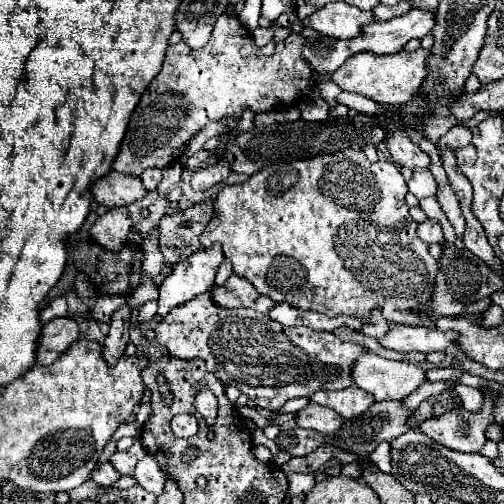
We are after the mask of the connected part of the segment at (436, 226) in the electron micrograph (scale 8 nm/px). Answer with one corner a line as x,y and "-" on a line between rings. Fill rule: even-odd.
423,220
419,222
419,228
417,228
417,236
425,242
425,244
439,244
443,240
443,230
441,230
441,224
437,220

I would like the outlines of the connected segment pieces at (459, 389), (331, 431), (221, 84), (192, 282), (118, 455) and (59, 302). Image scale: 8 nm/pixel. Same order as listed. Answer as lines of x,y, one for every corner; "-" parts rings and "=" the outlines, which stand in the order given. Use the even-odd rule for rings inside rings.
457,384
457,386
455,386
455,392
457,392
457,396
461,396
461,402
463,402
463,406
465,406
467,410
475,412
475,410
481,408
483,396
481,396
481,392
477,392
475,388
469,388
469,386
465,386
465,384
=
311,402
307,408
303,408
297,416
297,424
301,428
313,428
313,430
321,432
323,436
335,436
341,430
343,422
345,420
337,412
333,412
325,406
319,406
315,402
=
221,14
217,18
211,38
203,48
193,50
183,40
177,44
171,44
167,48
163,70
153,78
153,82
141,96
137,110
131,116
129,128
121,142
121,150
113,162
113,170
139,176
145,168
165,168
181,156
181,152
185,150
185,144
209,122
221,122
221,120
239,122
245,108
249,108
255,114
261,114
261,112
271,112
277,106
287,108
295,104
295,98
313,92
317,84
309,62
301,54
307,44
309,40
303,38
301,34
289,34
285,40
285,50
281,54
277,52
273,56
257,54
259,48
253,44
251,32
245,30
235,16
229,16
229,14
=
213,244
211,248
197,250
185,256
181,262
171,264
171,274
167,274
159,284
157,314
165,316
175,306
181,306
197,294
211,290
223,258
221,244
=
135,440
135,444
129,448
129,450
125,450
125,452
115,452
109,460
111,460
111,464
115,466
115,470
119,472
119,474
133,474
133,470
135,470
135,464
141,460
141,458
145,458
149,452
147,452
147,448
141,444
141,440
=
65,296
53,298
51,304
49,304
49,320
57,318
57,316
65,316
65,314
67,314
67,302
65,302

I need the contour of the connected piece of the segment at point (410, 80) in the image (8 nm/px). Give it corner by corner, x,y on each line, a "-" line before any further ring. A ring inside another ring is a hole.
419,48
415,52
401,50
395,54
359,52
359,54
351,56
349,60
345,60
345,64
333,72
333,82
337,82
343,90
365,94
365,96
373,98
375,102
381,102
387,106
403,106
411,100
411,96
417,92
417,88
421,88
421,84
425,82
427,74
429,74
429,68
425,68
429,54
431,52
427,52
423,48

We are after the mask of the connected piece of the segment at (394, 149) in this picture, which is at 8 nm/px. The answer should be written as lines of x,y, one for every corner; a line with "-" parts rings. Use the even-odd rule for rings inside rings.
393,132
393,136
387,140
387,150
391,154
391,160
399,166
405,166
409,170
429,168
431,158
425,154
405,132

